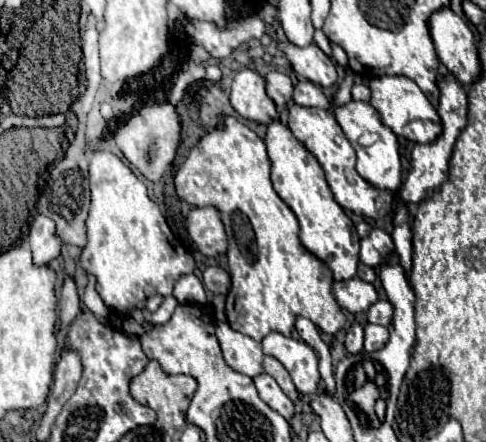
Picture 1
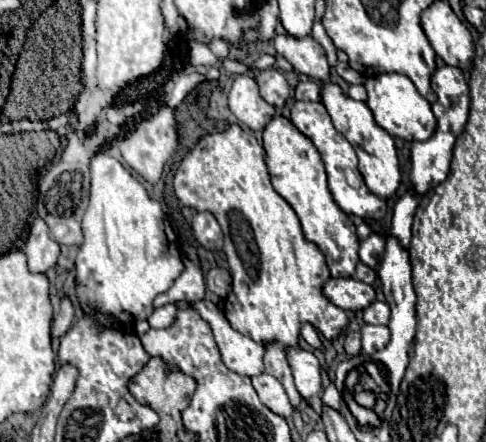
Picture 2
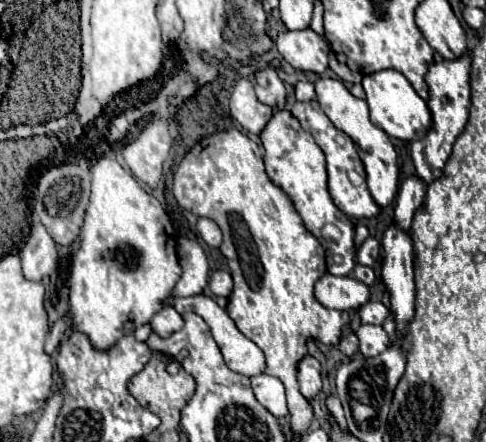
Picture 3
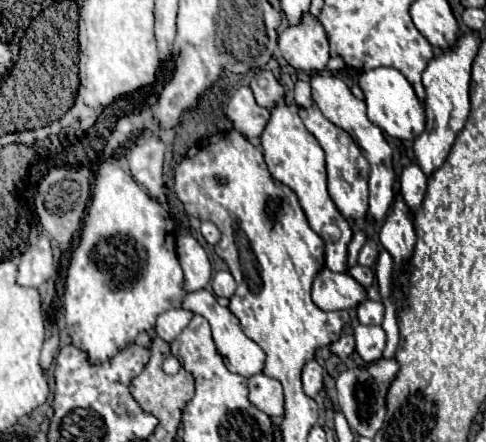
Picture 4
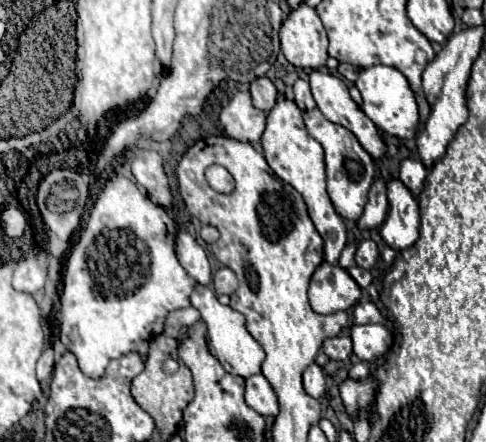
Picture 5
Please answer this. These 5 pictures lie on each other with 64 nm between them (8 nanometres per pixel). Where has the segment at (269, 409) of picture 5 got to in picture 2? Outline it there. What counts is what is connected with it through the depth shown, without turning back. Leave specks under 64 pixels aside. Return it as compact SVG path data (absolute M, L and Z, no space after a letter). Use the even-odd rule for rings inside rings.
M262 372L262 374L252 378L252 386L254 386L260 402L264 406L268 406L274 414L278 414L282 418L288 418L294 412L288 396L284 392L284 386L274 376Z

